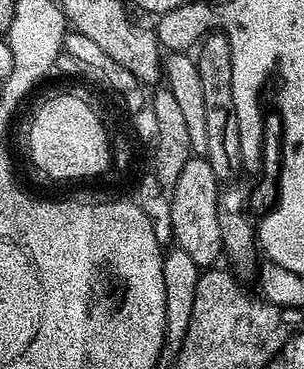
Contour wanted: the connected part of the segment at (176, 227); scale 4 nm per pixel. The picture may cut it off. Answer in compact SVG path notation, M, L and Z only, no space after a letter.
M193 157L186 161L182 173L178 176L176 184L170 188L170 214L173 221L173 240L175 246L182 253L187 253L201 269L208 269L213 266L216 258L222 255L222 236L218 227L218 201L221 193L221 184L214 177L214 169L210 169L207 158Z

